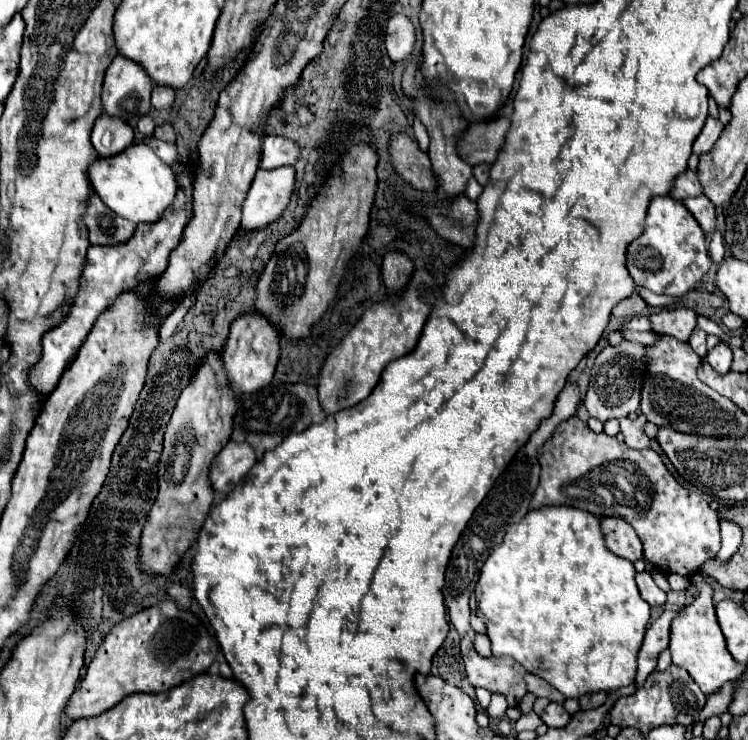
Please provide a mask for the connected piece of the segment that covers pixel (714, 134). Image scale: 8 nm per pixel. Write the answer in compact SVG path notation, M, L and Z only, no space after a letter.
M708 117L708 119L706 119L704 129L700 131L700 135L698 135L698 137L696 137L696 141L694 141L694 153L696 153L698 157L700 157L700 155L704 155L704 153L708 153L708 151L714 147L714 143L718 141L718 137L720 137L722 129L724 129L724 125L722 125L720 121L716 121L716 119Z

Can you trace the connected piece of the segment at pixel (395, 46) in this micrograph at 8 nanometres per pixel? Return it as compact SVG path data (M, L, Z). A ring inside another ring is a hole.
M394 15L388 21L388 29L386 29L386 49L388 49L388 57L398 63L404 59L412 57L412 47L414 47L414 25L410 23L410 19L406 15Z

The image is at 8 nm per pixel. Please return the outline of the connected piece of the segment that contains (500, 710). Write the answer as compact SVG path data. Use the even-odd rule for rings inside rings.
M492 695L492 701L490 701L490 705L488 705L488 715L490 717L494 717L494 719L498 719L498 717L504 717L504 713L506 713L506 707L508 707L508 703L506 703L506 699L504 699L504 695Z

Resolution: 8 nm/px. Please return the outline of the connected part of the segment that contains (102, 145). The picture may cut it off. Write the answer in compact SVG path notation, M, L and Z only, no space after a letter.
M102 113L92 129L92 145L98 151L100 157L110 157L126 147L130 147L134 141L134 131L128 123L120 121L118 117L110 117Z

